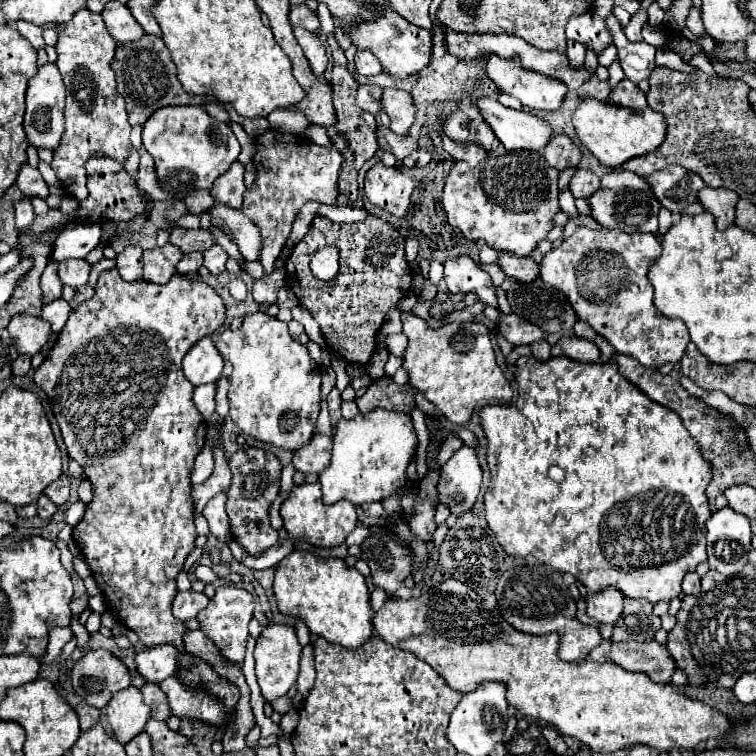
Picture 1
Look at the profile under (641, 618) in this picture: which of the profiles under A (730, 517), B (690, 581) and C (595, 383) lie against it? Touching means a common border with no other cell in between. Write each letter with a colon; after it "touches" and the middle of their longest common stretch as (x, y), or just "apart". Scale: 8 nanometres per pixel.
A: apart
B: apart
C: touches (641, 598)

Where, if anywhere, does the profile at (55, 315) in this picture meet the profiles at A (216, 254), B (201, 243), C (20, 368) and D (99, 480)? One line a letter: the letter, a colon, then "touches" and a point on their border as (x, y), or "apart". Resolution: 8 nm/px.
A: apart
B: apart
C: apart
D: touches (66, 322)

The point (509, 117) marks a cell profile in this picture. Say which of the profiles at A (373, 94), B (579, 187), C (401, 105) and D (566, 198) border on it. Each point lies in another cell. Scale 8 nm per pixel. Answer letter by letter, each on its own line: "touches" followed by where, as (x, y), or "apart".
A: apart
B: apart
C: apart
D: apart

